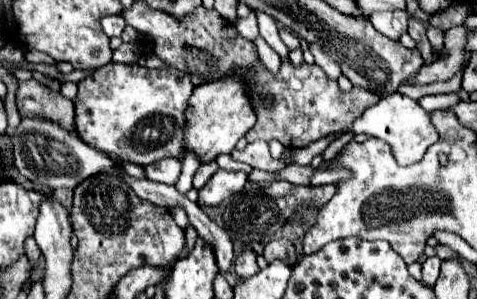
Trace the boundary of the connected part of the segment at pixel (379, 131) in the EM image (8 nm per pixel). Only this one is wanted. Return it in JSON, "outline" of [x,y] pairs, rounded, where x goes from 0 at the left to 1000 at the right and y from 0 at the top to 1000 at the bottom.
{"outline":[[[816,314],[816,328],[803,328],[786,355],[769,361],[761,375],[761,388],[753,401],[744,401],[736,441],[774,448],[782,462],[795,462],[795,468],[807,468],[811,482],[820,482],[824,515],[836,548],[878,542],[878,528],[891,515],[891,502],[920,468],[899,381],[870,334],[862,334],[845,314]]]}

